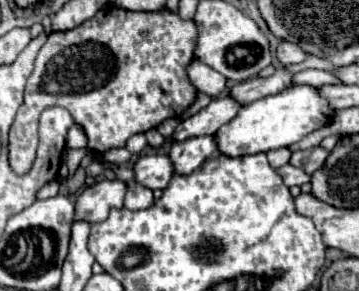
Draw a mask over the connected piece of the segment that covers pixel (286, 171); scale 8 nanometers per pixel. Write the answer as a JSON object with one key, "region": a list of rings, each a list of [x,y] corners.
{"region":[[[292,164],[278,168],[278,174],[284,178],[284,184],[288,184],[288,186],[302,186],[302,184],[310,182],[310,176],[306,172],[302,172],[302,168],[296,168]]]}

